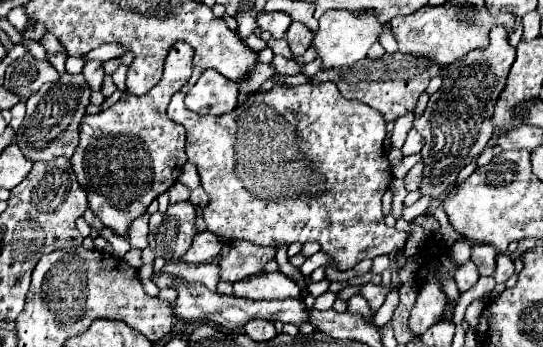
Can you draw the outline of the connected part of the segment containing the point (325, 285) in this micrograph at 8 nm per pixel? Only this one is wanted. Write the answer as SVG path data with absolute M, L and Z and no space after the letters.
M306 277L305 283L307 285L307 290L315 298L327 292L330 285L330 281L327 278L324 278L322 281L318 283L313 283L310 281L309 277Z

